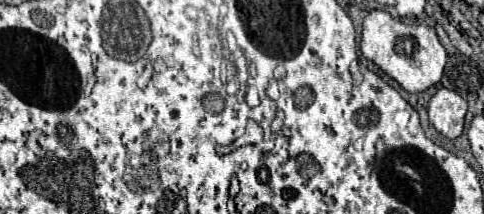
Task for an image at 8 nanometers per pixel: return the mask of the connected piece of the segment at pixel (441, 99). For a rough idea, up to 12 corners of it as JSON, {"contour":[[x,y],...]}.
{"contour":[[439,89],[429,121],[447,139],[463,131],[467,101]]}

